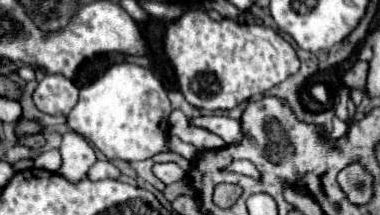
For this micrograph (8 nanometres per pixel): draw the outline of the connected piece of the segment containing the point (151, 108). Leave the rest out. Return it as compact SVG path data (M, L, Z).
M119 63L97 81L81 87L79 101L67 115L67 125L91 141L107 159L145 161L167 151L171 103L161 81L145 67Z

